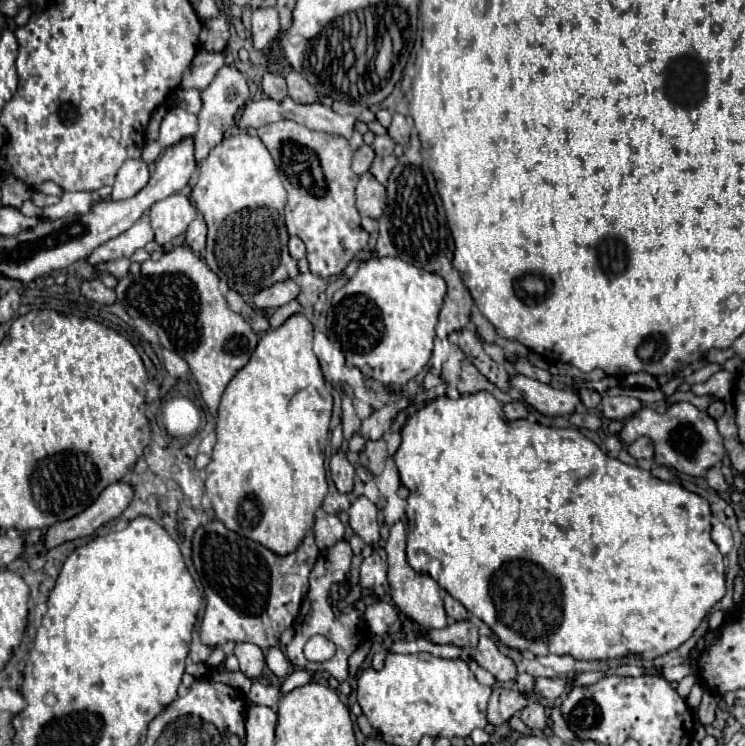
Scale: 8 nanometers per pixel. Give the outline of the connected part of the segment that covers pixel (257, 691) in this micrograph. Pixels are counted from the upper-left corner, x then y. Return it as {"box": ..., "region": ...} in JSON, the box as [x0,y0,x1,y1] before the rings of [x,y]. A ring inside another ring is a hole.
{"box":[249,685,281,707],"region":[[[253,685],[249,691],[249,699],[251,703],[259,703],[259,705],[267,705],[267,707],[277,707],[279,699],[281,699],[281,689],[277,685]]]}

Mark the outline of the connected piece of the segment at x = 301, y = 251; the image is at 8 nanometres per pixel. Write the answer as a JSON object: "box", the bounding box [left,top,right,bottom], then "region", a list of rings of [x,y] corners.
{"box":[289,237,305,259],"region":[[[291,237],[289,239],[289,253],[291,253],[293,259],[305,257],[305,243],[299,237]]]}

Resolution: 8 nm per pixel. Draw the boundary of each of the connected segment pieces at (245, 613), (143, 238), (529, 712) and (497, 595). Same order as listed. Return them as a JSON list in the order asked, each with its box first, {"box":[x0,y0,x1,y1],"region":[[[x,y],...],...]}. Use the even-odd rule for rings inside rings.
[{"box":[193,519,319,649],"region":[[[219,519],[201,525],[193,535],[193,563],[205,587],[205,599],[207,599],[205,615],[199,629],[201,641],[209,647],[221,647],[227,641],[249,641],[259,645],[261,649],[277,645],[281,633],[293,625],[297,611],[301,609],[301,599],[307,595],[309,589],[307,577],[317,561],[317,555],[319,549],[315,545],[313,533],[307,533],[307,537],[293,553],[281,557],[269,551],[265,545],[245,539],[235,531],[229,531]]]},{"box":[89,215,153,263],"region":[[[143,215],[131,229],[121,233],[119,237],[103,243],[89,255],[89,263],[101,263],[109,259],[119,259],[119,257],[131,257],[137,249],[145,247],[147,243],[153,241],[153,231],[149,225],[149,217]]]},{"box":[519,701,547,729],"region":[[[531,701],[527,707],[523,707],[519,711],[519,719],[529,727],[529,729],[545,729],[547,727],[547,715],[545,715],[545,707],[537,701]]]},{"box":[393,391,725,659],"region":[[[487,391],[451,399],[439,395],[425,407],[409,415],[401,427],[401,445],[393,459],[401,485],[409,489],[407,497],[407,563],[423,575],[435,579],[453,599],[461,601],[467,611],[491,627],[499,641],[513,649],[529,649],[533,655],[571,655],[577,659],[611,659],[623,655],[643,655],[655,659],[683,645],[711,607],[725,595],[725,565],[719,547],[711,539],[709,503],[683,489],[681,485],[661,481],[649,471],[611,459],[591,439],[577,429],[557,429],[531,423],[527,419],[505,421],[503,405]]]}]

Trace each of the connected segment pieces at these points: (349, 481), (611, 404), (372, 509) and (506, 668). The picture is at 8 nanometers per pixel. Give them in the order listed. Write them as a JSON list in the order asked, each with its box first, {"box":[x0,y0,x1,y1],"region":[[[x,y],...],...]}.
[{"box":[329,451,355,493],"region":[[[343,451],[335,453],[331,457],[329,467],[331,467],[331,477],[333,477],[333,483],[335,483],[337,491],[339,493],[351,493],[353,491],[353,473],[355,473],[355,469],[347,461],[345,453]]]},{"box":[603,397,641,419],"region":[[[603,397],[603,415],[607,419],[627,419],[641,407],[641,401],[635,397]]]},{"box":[349,497,379,543],"region":[[[359,497],[349,507],[349,525],[351,529],[367,543],[379,543],[379,523],[377,523],[377,507],[367,499]]]},{"box":[473,637,517,681],"region":[[[479,637],[479,645],[473,651],[473,659],[479,667],[495,675],[497,681],[513,681],[517,677],[517,667],[511,657],[503,655],[491,637]]]}]

